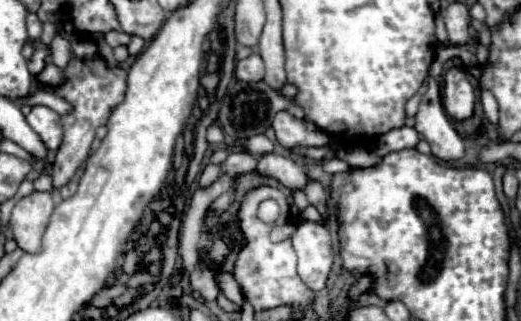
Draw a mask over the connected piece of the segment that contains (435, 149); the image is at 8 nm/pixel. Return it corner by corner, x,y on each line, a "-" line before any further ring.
426,75
424,81
428,89
416,113
416,131
424,135
434,157
442,161
457,161
464,156
464,140
444,113
440,81
432,75

